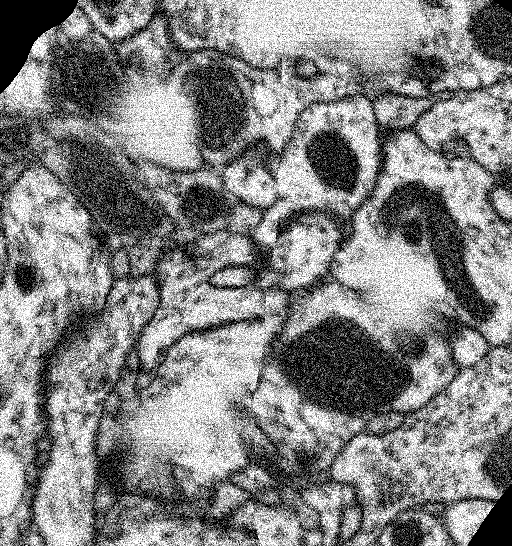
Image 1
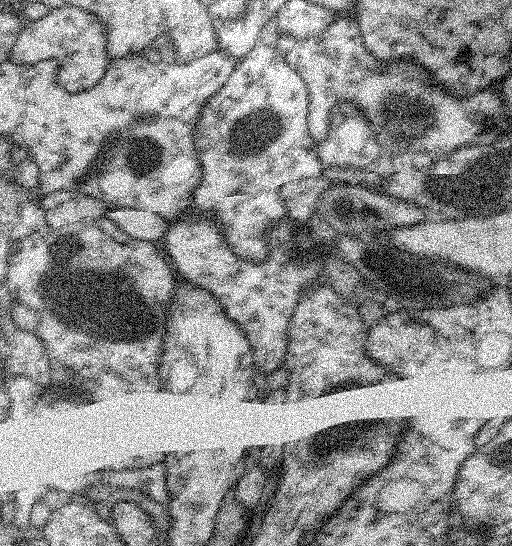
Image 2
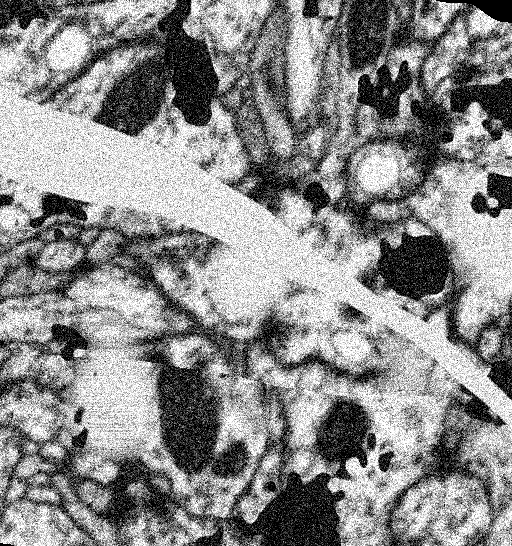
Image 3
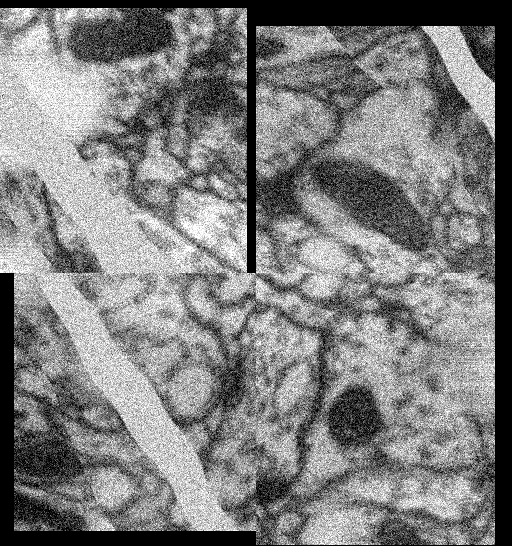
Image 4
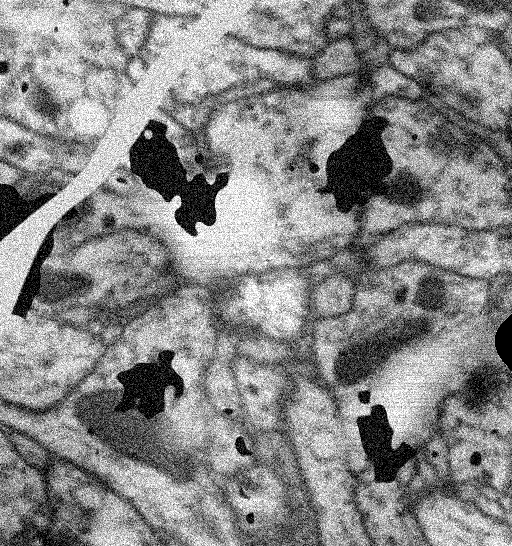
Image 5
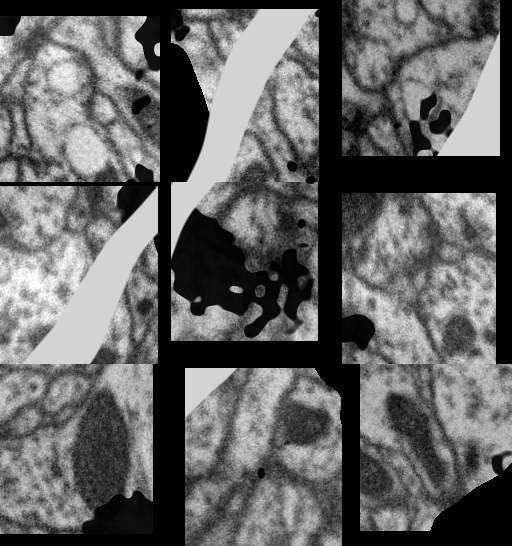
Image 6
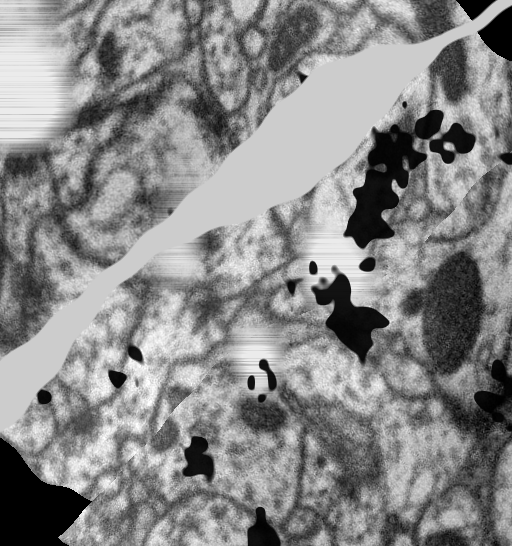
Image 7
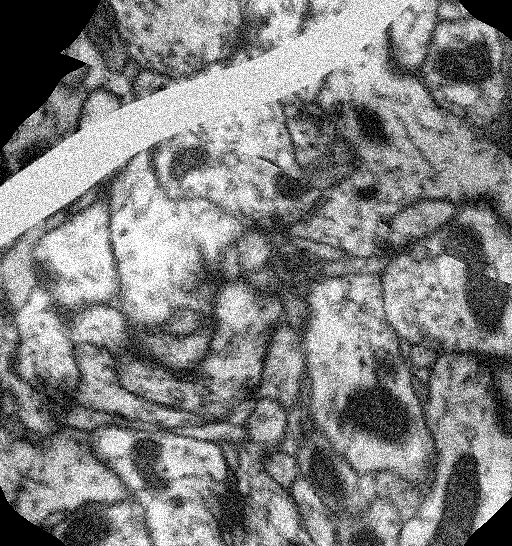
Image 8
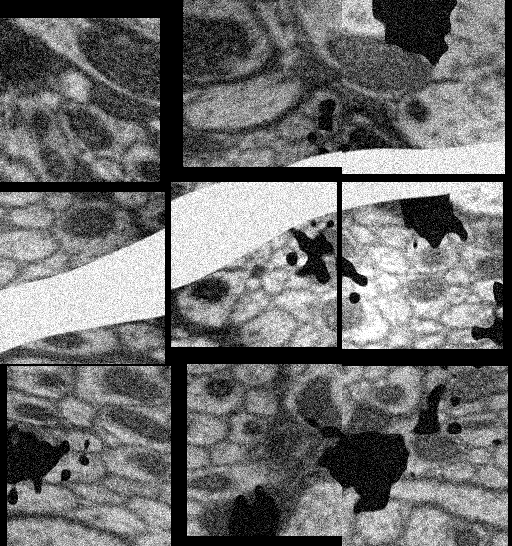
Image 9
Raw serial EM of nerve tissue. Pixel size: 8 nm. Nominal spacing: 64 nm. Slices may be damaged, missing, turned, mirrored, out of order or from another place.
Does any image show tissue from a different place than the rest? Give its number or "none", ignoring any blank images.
9

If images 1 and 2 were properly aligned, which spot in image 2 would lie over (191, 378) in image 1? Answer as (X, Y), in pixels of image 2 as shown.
(223, 369)

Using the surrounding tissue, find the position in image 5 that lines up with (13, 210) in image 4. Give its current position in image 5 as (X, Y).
(330, 516)

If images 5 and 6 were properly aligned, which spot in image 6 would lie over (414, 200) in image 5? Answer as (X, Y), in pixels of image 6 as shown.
(410, 19)

